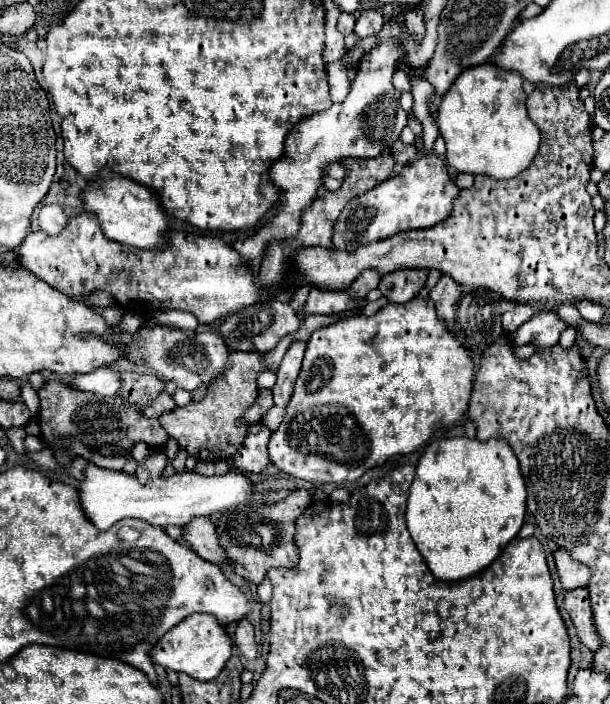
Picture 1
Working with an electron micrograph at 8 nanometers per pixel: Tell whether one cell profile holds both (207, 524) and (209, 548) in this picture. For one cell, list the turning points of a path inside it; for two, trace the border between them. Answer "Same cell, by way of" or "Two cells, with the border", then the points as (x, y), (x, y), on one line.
Same cell, by way of (207, 536)

